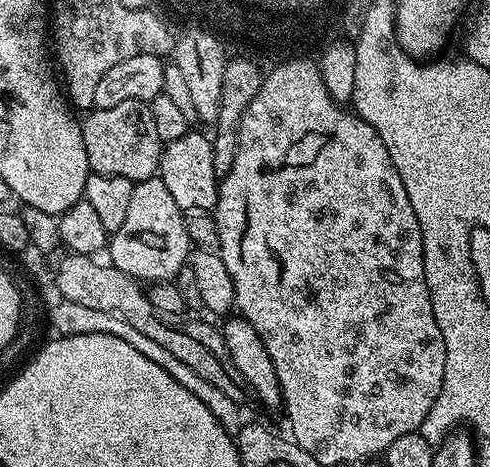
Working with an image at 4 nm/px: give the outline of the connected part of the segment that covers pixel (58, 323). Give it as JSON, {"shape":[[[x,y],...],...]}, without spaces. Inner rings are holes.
{"shape":[[[61,299],[50,309],[49,323],[53,326],[52,334],[57,337],[103,333],[111,337],[119,337],[119,341],[127,341],[127,345],[131,345],[131,349],[139,349],[139,353],[143,353],[143,357],[147,357],[147,361],[155,361],[155,365],[159,365],[164,371],[171,373],[171,377],[175,377],[175,381],[179,381],[179,385],[183,385],[183,389],[191,389],[191,393],[195,393],[195,397],[199,397],[199,401],[203,401],[203,405],[207,405],[207,409],[211,409],[211,413],[215,413],[215,421],[219,421],[219,425],[223,425],[227,434],[235,437],[241,431],[243,426],[242,404],[238,400],[227,397],[227,393],[223,393],[218,387],[211,385],[211,381],[203,381],[203,377],[199,377],[199,373],[195,373],[195,369],[187,369],[187,365],[183,365],[183,361],[179,361],[179,357],[175,357],[175,353],[167,353],[167,349],[163,349],[163,345],[151,341],[151,337],[139,333],[139,329],[134,329],[132,325],[127,325],[127,321],[123,321],[123,317],[115,317],[111,313],[99,313],[99,309],[86,309],[84,305],[75,305],[75,301]]]}

